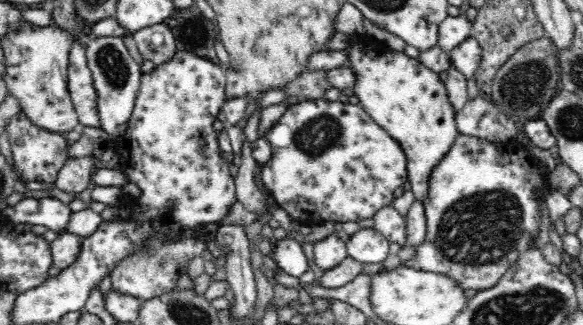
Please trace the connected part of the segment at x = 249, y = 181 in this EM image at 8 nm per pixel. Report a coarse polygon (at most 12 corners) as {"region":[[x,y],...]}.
{"region":[[246,138],[235,179],[235,197],[247,211],[266,217],[251,143]]}

